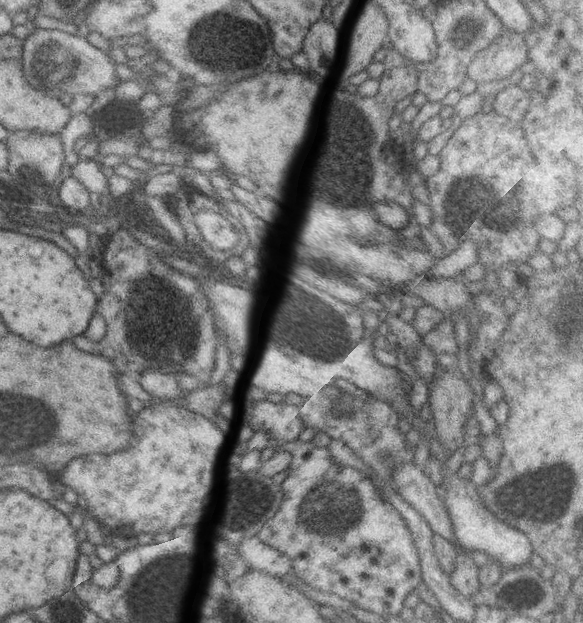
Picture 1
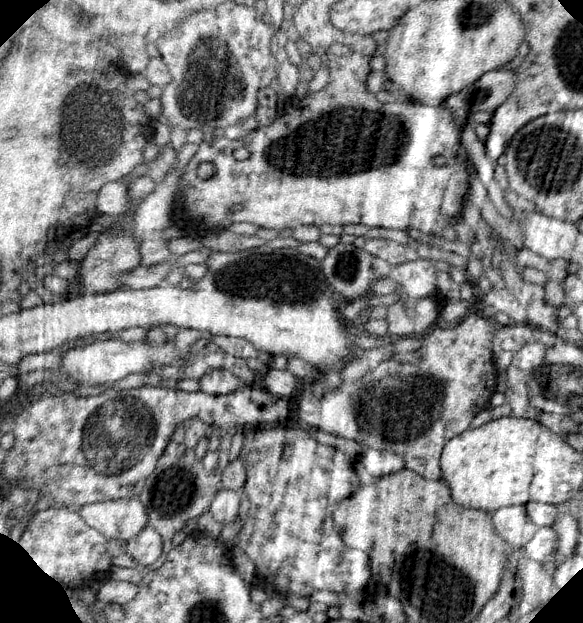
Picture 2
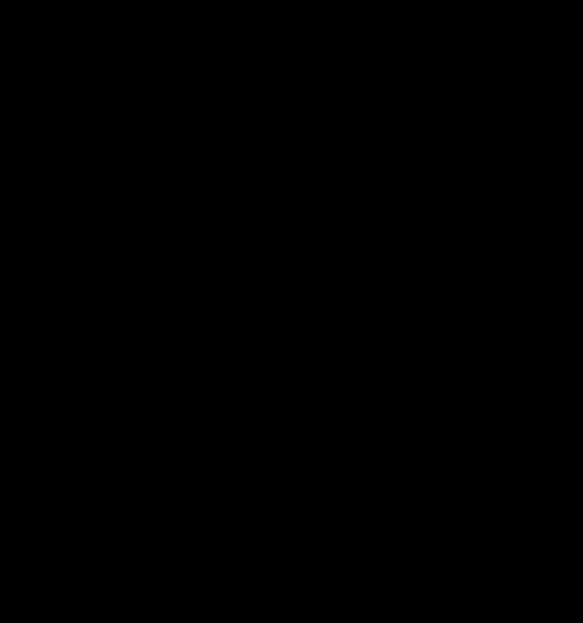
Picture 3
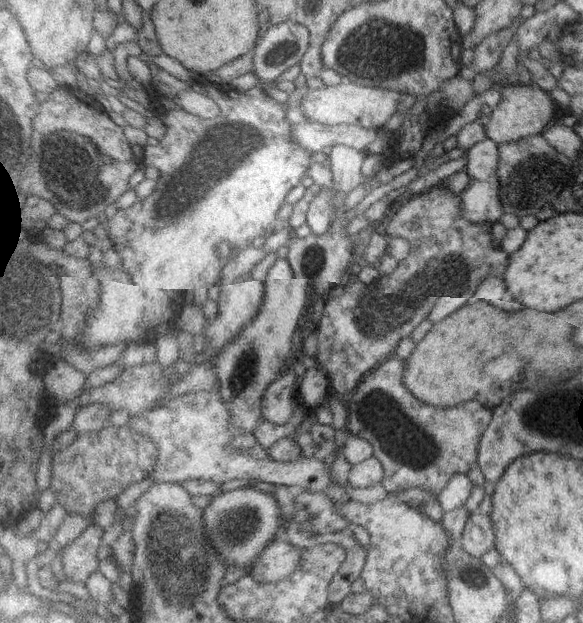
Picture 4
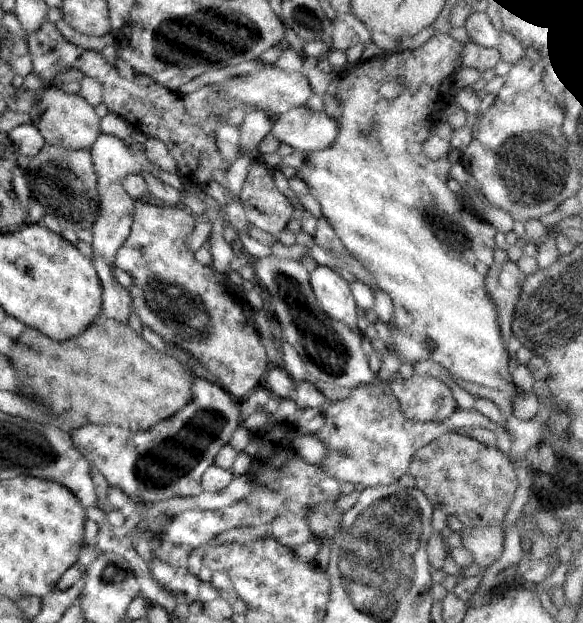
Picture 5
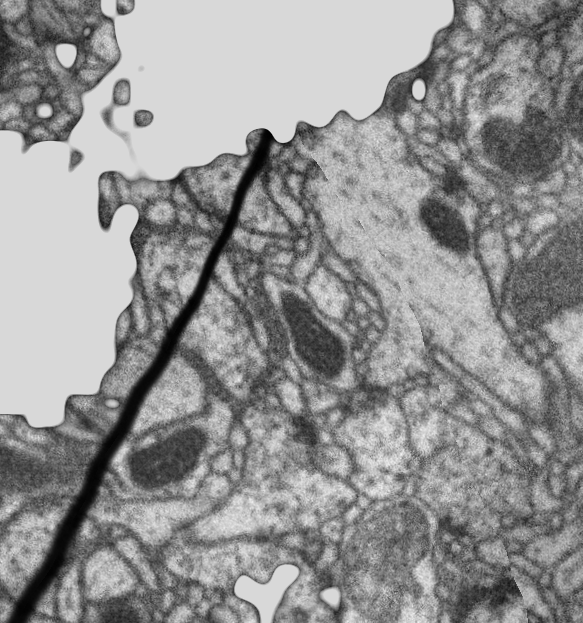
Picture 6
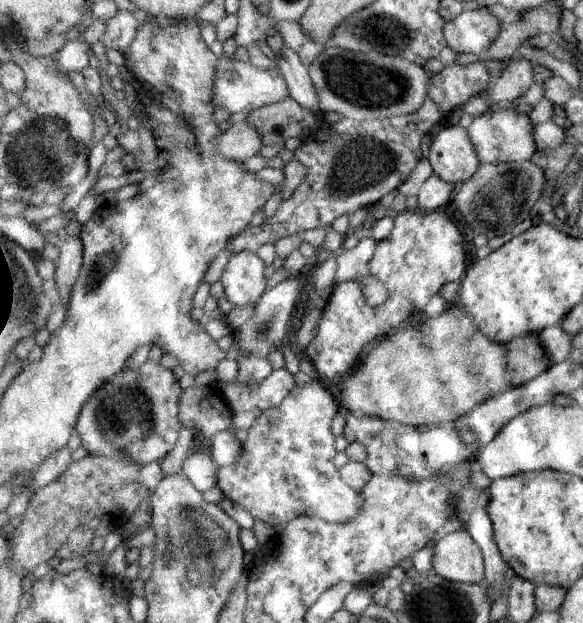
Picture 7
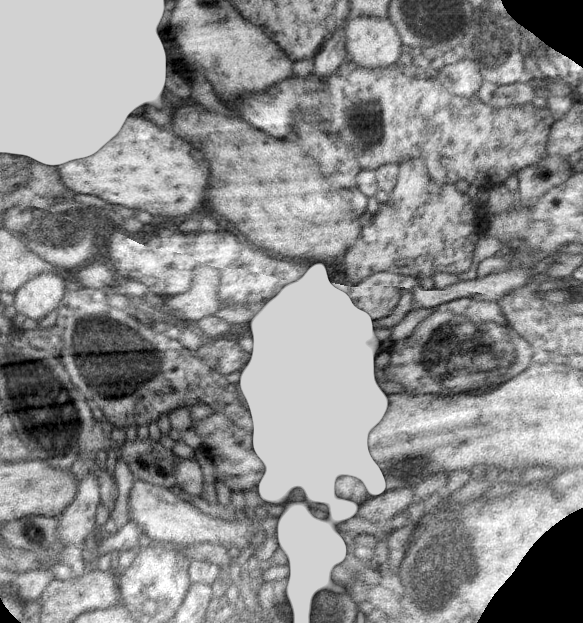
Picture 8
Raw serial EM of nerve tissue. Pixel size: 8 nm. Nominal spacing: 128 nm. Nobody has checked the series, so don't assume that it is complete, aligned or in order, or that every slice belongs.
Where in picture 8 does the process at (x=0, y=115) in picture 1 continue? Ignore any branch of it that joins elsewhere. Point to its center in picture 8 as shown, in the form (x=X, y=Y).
(x=1, y=257)

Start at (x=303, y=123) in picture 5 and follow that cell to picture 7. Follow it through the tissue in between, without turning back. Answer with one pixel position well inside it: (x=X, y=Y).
(x=240, y=141)

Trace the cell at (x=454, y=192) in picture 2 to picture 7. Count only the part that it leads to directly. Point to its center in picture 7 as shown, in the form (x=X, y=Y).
(x=142, y=258)

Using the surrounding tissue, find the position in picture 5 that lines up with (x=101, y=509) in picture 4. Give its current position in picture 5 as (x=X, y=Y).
(x=456, y=508)

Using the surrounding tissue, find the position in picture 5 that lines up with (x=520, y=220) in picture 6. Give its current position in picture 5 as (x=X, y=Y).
(x=538, y=241)

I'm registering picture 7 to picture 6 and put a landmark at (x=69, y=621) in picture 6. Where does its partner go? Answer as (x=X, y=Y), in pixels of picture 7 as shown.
(x=501, y=617)

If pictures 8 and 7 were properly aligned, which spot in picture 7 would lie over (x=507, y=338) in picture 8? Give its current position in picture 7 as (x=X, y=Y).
(x=103, y=451)

